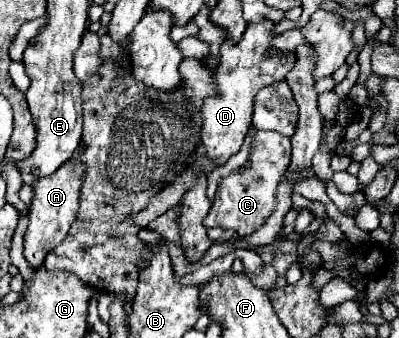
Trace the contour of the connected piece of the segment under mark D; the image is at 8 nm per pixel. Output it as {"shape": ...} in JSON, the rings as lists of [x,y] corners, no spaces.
{"shape":[[[272,21],[250,23],[244,31],[242,39],[234,45],[232,41],[224,41],[220,47],[220,63],[212,73],[214,85],[218,93],[214,97],[204,99],[202,103],[202,143],[206,147],[208,157],[216,165],[224,165],[234,153],[240,151],[250,127],[254,113],[254,97],[256,93],[272,85],[272,81],[284,81],[288,71],[292,71],[296,63],[296,55],[268,55],[268,45],[272,41]]]}

